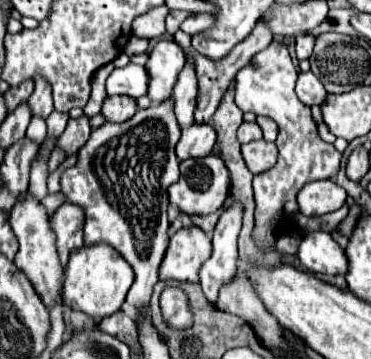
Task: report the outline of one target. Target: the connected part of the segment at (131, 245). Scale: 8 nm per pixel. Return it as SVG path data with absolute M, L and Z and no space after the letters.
M173 99L151 105L149 109L139 109L125 123L105 123L99 129L93 129L89 141L77 153L77 163L61 175L61 193L65 193L69 203L75 203L85 211L85 245L107 243L133 267L135 281L127 293L127 303L137 311L149 309L149 297L153 285L159 281L157 271L169 243L167 187L179 179L179 159L175 155L179 135L181 129L173 111Z

